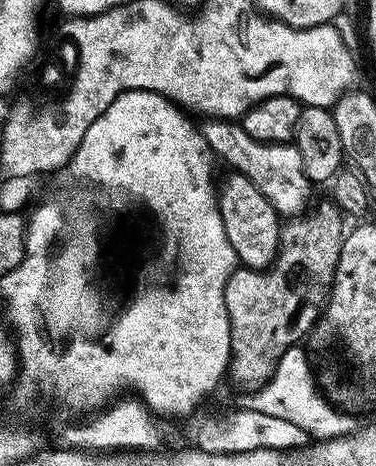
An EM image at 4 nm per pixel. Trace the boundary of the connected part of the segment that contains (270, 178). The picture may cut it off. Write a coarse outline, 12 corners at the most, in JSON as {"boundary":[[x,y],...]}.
{"boundary":[[213,119],[203,134],[218,160],[247,177],[278,216],[310,206],[303,157],[260,143],[240,122]]}

